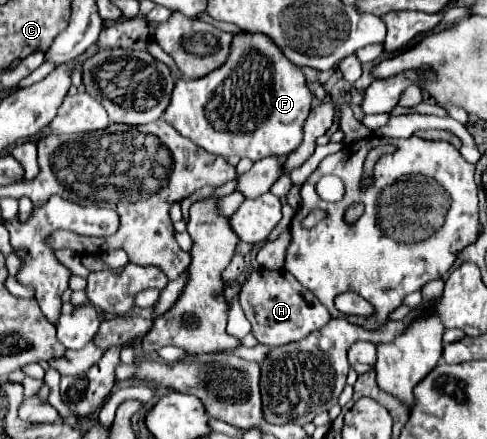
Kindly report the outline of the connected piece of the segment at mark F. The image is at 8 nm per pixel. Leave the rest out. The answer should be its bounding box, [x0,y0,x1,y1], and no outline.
[163,33,313,161]

